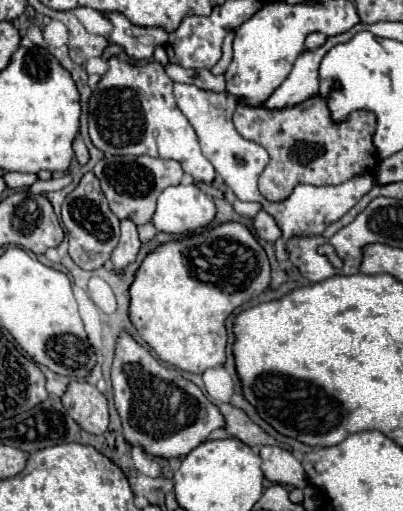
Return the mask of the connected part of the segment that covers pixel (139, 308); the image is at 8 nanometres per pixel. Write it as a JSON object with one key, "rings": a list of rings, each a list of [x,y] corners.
{"rings":[[[226,222],[184,240],[168,242],[144,258],[130,286],[130,320],[162,362],[184,372],[202,374],[226,362],[226,318],[242,304],[260,296],[268,286],[270,264],[264,248],[246,226]]]}

